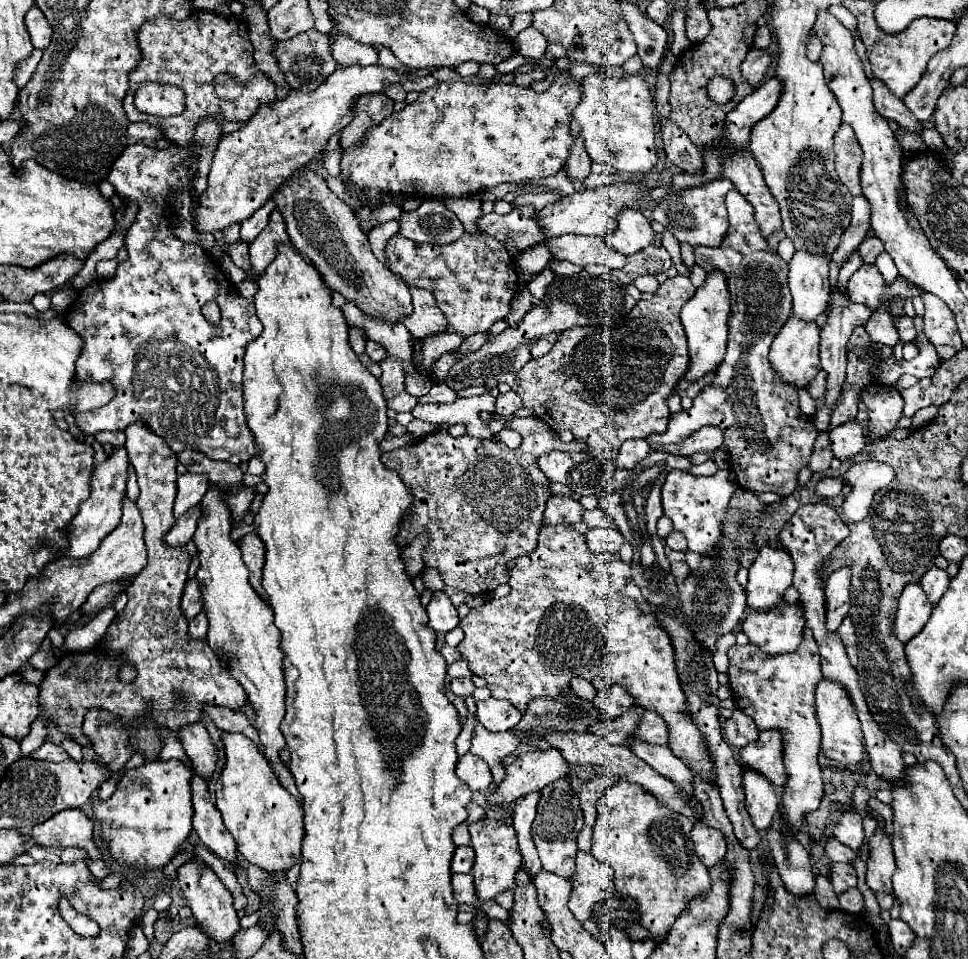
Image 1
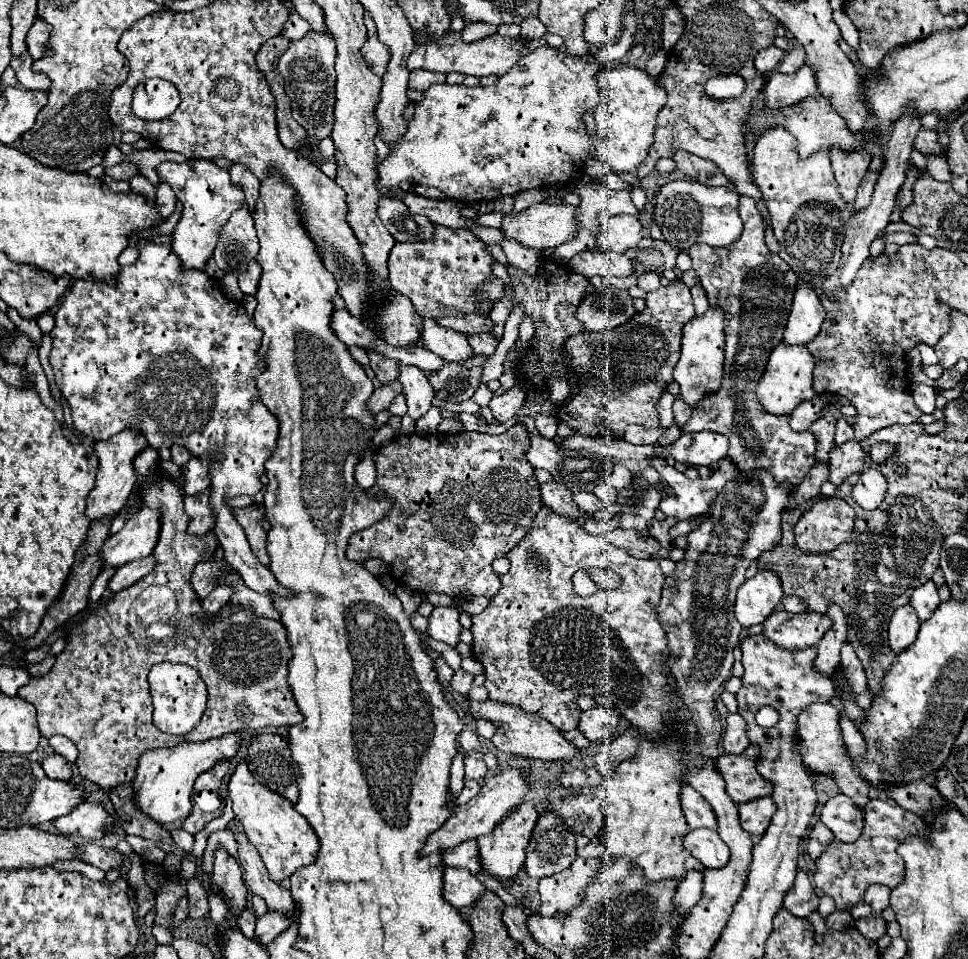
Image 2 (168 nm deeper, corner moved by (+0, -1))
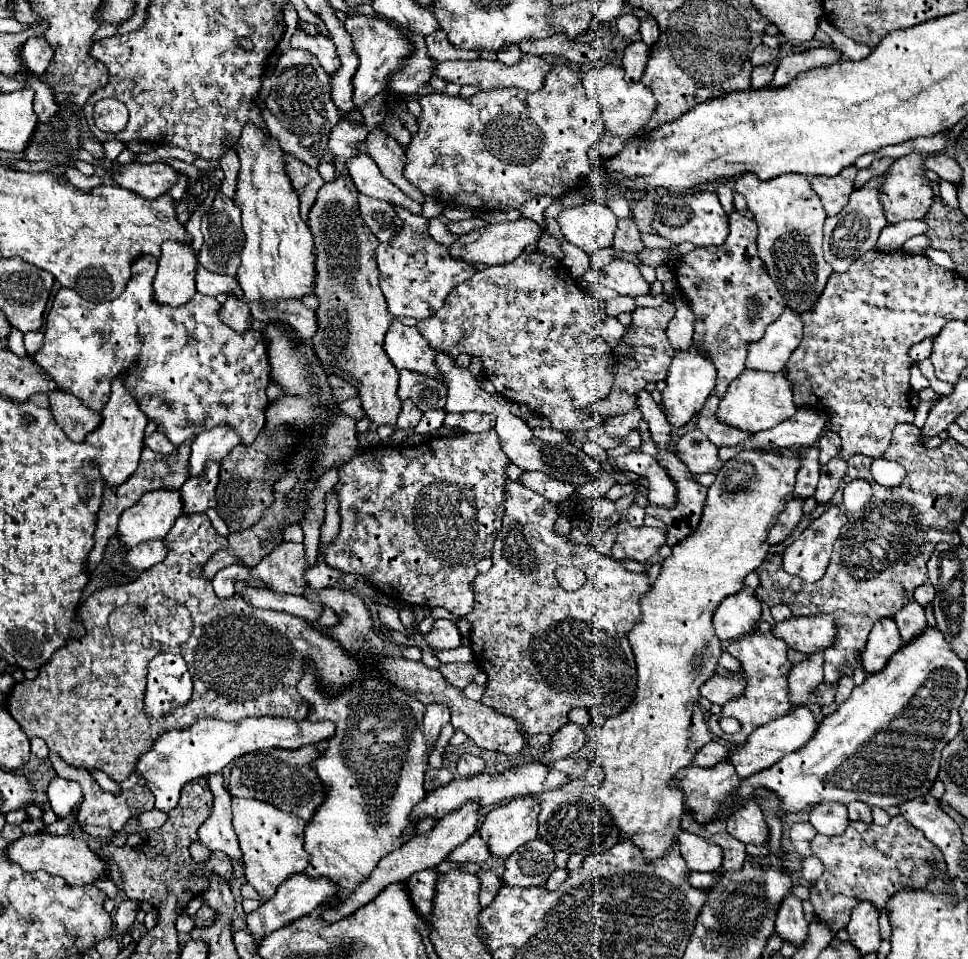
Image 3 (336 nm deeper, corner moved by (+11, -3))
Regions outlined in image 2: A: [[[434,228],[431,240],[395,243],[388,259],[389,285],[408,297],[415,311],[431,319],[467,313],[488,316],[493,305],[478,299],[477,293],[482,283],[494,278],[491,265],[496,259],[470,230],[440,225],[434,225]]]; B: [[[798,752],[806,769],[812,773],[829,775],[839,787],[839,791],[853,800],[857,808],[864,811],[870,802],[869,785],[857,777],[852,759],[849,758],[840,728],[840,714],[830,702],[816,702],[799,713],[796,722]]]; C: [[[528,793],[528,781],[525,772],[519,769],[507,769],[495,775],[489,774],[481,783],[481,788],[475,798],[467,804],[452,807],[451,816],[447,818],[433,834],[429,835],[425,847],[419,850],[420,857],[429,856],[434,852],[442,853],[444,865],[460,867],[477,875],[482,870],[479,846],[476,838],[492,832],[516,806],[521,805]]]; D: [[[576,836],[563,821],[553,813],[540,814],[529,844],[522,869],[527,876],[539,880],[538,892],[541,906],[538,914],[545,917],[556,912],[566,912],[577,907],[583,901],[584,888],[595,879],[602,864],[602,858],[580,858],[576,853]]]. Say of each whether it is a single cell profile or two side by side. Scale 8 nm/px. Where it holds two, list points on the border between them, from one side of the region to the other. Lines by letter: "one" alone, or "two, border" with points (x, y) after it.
A: one
B: one
C: two, border (475, 839), (465, 840), (442, 853)
D: two, border (577, 856), (565, 869), (551, 875), (546, 875), (539, 881)

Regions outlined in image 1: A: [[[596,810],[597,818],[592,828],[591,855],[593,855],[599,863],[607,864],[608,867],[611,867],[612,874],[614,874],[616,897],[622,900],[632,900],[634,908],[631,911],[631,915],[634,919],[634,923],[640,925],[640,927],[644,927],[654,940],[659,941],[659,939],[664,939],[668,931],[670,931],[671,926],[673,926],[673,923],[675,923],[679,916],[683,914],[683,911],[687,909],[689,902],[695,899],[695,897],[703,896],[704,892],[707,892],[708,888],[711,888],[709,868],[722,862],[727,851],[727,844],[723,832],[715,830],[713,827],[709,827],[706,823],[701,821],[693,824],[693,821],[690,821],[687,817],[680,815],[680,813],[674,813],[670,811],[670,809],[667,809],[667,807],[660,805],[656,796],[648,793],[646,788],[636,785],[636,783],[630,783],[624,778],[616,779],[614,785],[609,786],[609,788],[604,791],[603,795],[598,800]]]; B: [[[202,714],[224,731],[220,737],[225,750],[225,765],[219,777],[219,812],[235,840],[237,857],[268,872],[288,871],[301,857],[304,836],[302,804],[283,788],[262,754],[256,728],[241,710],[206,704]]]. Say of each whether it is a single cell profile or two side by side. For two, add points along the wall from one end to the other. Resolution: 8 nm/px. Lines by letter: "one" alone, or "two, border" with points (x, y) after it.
A: two, border (694, 824), (690, 830), (690, 839), (698, 858), (708, 868)
B: two, border (224, 732), (236, 731), (244, 734), (261, 752)

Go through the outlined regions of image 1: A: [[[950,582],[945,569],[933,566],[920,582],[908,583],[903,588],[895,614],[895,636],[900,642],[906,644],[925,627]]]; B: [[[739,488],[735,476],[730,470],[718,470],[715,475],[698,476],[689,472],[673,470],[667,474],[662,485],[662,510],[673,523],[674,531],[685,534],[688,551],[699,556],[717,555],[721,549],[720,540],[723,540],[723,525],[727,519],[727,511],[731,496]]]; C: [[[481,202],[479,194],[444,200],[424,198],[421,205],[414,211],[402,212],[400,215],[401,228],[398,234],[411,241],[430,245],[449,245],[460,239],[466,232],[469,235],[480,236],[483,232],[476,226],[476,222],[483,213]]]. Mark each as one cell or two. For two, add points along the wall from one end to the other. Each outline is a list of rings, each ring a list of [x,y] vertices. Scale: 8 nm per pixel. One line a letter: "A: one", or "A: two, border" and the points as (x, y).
A: two, border (920, 582), (919, 586), (933, 606)
B: one
C: two, border (442, 200), (460, 220), (461, 226), (466, 231)

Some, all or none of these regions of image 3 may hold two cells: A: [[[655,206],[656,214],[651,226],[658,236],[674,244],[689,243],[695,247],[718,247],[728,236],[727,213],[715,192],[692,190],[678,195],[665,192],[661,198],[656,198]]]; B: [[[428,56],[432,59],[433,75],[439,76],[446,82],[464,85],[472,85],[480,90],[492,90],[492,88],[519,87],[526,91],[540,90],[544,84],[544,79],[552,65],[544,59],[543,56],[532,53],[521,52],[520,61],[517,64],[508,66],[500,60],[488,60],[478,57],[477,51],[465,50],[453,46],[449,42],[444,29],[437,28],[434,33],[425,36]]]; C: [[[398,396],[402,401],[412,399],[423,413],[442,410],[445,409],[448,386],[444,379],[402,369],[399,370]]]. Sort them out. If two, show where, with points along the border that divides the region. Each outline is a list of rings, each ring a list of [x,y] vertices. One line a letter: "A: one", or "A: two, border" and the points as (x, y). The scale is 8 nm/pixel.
A: one
B: two, border (478, 58), (455, 59), (432, 60)
C: one

